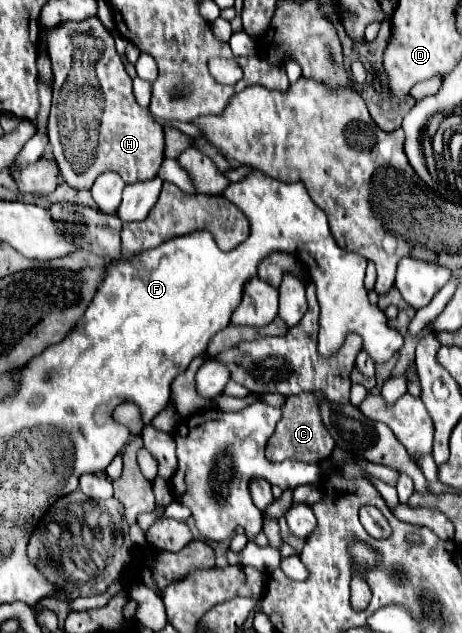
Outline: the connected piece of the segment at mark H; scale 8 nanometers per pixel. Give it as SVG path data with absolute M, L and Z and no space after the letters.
M87 18L53 28L47 44L55 74L47 134L63 180L71 188L89 190L95 178L109 170L117 172L125 184L155 178L165 158L163 126L137 104L113 34L99 18Z

